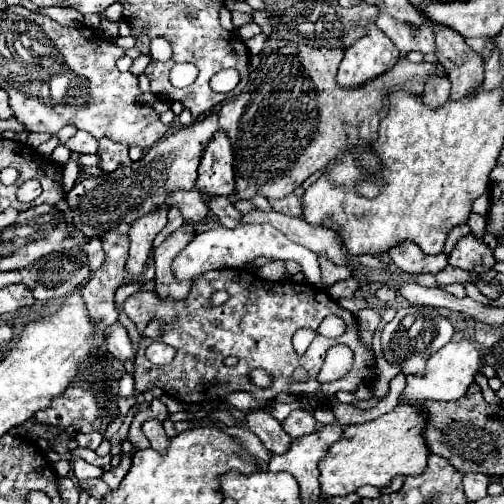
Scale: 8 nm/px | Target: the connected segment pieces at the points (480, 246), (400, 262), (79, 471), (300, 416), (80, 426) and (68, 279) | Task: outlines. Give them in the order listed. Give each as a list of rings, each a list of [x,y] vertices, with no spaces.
[[[469,233],[457,241],[455,249],[449,255],[449,265],[459,267],[463,271],[473,271],[477,275],[483,275],[491,271],[495,265],[493,249],[487,247],[473,233]]]
[[[403,241],[389,249],[391,261],[405,273],[439,273],[447,265],[447,255],[425,255],[415,243]]]
[[[75,459],[75,461],[73,461],[73,475],[75,475],[75,479],[77,479],[79,483],[83,483],[83,481],[87,481],[87,479],[93,479],[93,477],[99,477],[101,473],[103,473],[101,467],[89,465],[89,463],[85,463],[83,459]]]
[[[295,409],[289,413],[287,419],[281,421],[281,427],[283,427],[283,431],[287,431],[287,435],[297,439],[297,437],[313,433],[317,429],[317,421],[315,421],[313,413],[307,413],[303,409]]]
[[[69,387],[63,395],[55,397],[51,405],[43,411],[37,411],[35,419],[39,423],[55,425],[63,431],[75,427],[77,433],[101,431],[101,409],[97,399],[79,387]]]
[[[73,247],[73,249],[67,249],[67,251],[53,251],[53,253],[49,253],[49,255],[41,257],[41,259],[37,259],[29,267],[19,269],[19,271],[13,271],[13,273],[15,273],[13,281],[27,285],[31,289],[33,297],[37,301],[41,301],[41,303],[47,303],[51,299],[59,299],[59,297],[69,295],[79,285],[87,283],[89,277],[91,277],[89,261],[87,261],[87,255],[83,253],[81,247]]]

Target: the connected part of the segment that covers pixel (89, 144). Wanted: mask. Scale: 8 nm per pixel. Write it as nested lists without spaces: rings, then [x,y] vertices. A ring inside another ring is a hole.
[[[77,131],[75,137],[71,137],[65,147],[71,153],[95,153],[97,151],[97,139],[93,139],[93,135],[89,135],[87,131]]]

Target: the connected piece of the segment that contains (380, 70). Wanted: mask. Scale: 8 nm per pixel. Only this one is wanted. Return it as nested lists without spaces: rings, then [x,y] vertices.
[[[375,23],[367,27],[367,35],[353,47],[345,49],[343,61],[337,71],[339,87],[361,87],[375,77],[387,73],[399,61],[399,49],[395,43],[377,29]]]

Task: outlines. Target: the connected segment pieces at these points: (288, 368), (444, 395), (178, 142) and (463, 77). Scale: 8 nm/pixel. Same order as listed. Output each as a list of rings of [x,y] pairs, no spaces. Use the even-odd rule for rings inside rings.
[[[221,269],[221,271],[209,271],[209,273],[205,273],[201,279],[197,279],[195,283],[193,283],[193,287],[191,287],[191,291],[189,291],[189,297],[185,299],[185,301],[171,301],[171,303],[165,303],[163,299],[159,299],[153,291],[139,291],[139,293],[135,293],[135,295],[131,295],[131,297],[127,297],[125,299],[125,303],[121,305],[121,309],[125,311],[125,315],[135,323],[135,327],[137,327],[137,331],[145,331],[145,327],[149,325],[149,321],[153,321],[153,319],[157,319],[159,323],[163,323],[165,325],[165,329],[163,329],[163,333],[159,335],[159,337],[155,337],[155,339],[141,339],[141,343],[139,343],[139,351],[137,351],[137,357],[135,357],[135,389],[139,391],[139,393],[145,393],[145,391],[149,391],[151,387],[159,387],[159,389],[163,389],[169,397],[173,397],[173,399],[177,399],[177,401],[183,401],[183,403],[203,403],[203,401],[213,401],[213,399],[223,399],[223,397],[227,397],[229,393],[233,393],[233,391],[247,391],[247,393],[251,393],[253,397],[255,397],[255,401],[257,401],[257,407],[253,407],[253,411],[255,409],[259,409],[263,403],[269,403],[269,401],[273,401],[275,399],[275,395],[277,393],[281,393],[281,391],[285,391],[285,393],[293,393],[293,395],[313,395],[313,397],[331,397],[331,395],[335,395],[337,391],[351,391],[351,393],[355,393],[357,391],[357,387],[361,385],[361,383],[373,383],[375,379],[377,379],[377,363],[375,363],[375,353],[373,353],[373,349],[371,347],[367,347],[367,345],[363,345],[363,341],[361,341],[361,335],[359,335],[359,325],[357,325],[357,319],[353,319],[355,315],[351,313],[351,311],[347,311],[347,309],[343,309],[331,295],[327,295],[327,291],[319,291],[319,287],[311,287],[311,283],[295,283],[295,281],[279,281],[279,283],[271,283],[271,281],[265,281],[265,279],[261,279],[257,273],[253,273],[253,271],[247,271],[247,269]],[[219,289],[225,289],[225,291],[229,291],[229,301],[227,303],[223,303],[223,305],[219,305],[219,307],[211,307],[209,305],[209,299],[211,299],[211,295],[215,293],[215,291],[219,291]],[[329,313],[335,313],[335,315],[339,315],[345,323],[347,323],[347,331],[341,335],[341,337],[337,337],[337,339],[327,339],[327,337],[323,337],[323,335],[317,335],[315,339],[313,339],[313,343],[309,345],[309,349],[303,353],[303,355],[297,355],[295,353],[295,349],[293,349],[293,345],[291,345],[291,337],[293,337],[293,333],[297,331],[297,329],[301,329],[301,327],[309,327],[309,329],[313,329],[313,331],[317,331],[319,329],[319,325],[321,325],[321,321],[329,315]],[[153,341],[159,341],[159,343],[167,343],[167,345],[171,345],[171,347],[175,347],[177,349],[177,355],[175,355],[175,359],[173,359],[173,363],[171,365],[163,365],[163,367],[159,367],[159,365],[153,365],[147,357],[145,357],[145,349],[153,343]],[[337,343],[343,343],[343,345],[347,345],[353,353],[355,353],[355,365],[352,365],[351,371],[345,375],[345,377],[341,377],[341,379],[337,379],[337,381],[331,381],[331,383],[319,383],[317,381],[317,375],[319,375],[319,371],[321,371],[321,365],[323,365],[323,361],[325,361],[325,355],[327,355],[327,351],[329,351],[329,347],[333,347],[333,345],[337,345]],[[231,355],[235,355],[239,361],[237,361],[237,365],[233,365],[233,367],[227,367],[225,365],[225,359],[227,357],[231,357]],[[255,367],[261,367],[261,369],[265,369],[267,373],[271,373],[273,375],[273,385],[269,387],[269,389],[259,389],[259,387],[255,387],[251,381],[249,381],[249,371],[251,369],[255,369]],[[295,369],[305,369],[307,371],[307,381],[303,381],[303,383],[295,383],[293,381],[293,371]]]
[[[463,339],[459,343],[447,343],[427,361],[425,375],[407,375],[407,385],[401,393],[401,403],[419,401],[455,401],[465,395],[467,387],[473,383],[475,373],[481,371],[481,355],[473,341]]]
[[[217,113],[207,115],[205,119],[193,121],[189,127],[179,129],[177,133],[161,139],[145,151],[145,155],[135,161],[131,167],[117,169],[109,175],[87,177],[77,181],[77,185],[67,193],[69,217],[87,237],[101,237],[103,233],[117,227],[117,223],[133,223],[141,215],[163,205],[165,197],[175,189],[191,191],[197,181],[197,167],[207,143],[219,131]]]
[[[425,19],[431,31],[435,33],[435,57],[439,63],[451,59],[447,67],[449,81],[451,81],[451,95],[449,99],[463,99],[475,95],[481,81],[483,81],[483,61],[481,57],[465,43],[457,31],[449,27],[435,25],[433,21]]]

